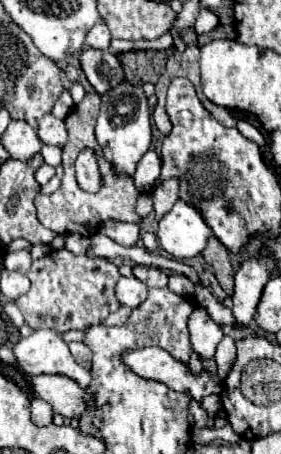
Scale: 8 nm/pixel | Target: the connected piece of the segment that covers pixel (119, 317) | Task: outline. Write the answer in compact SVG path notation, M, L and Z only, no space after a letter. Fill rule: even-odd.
M121 306L117 312L113 312L103 324L107 324L107 326L121 326L121 324L125 324L125 320L131 316L131 312L133 312L133 308L127 308L127 306Z

